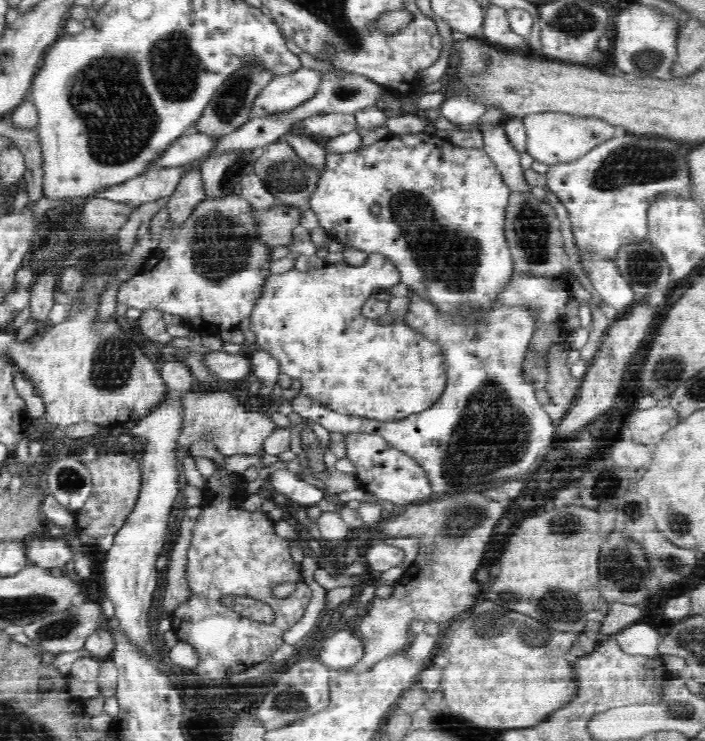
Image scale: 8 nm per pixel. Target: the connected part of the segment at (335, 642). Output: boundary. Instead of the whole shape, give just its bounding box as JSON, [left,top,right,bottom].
[319,627,365,671]

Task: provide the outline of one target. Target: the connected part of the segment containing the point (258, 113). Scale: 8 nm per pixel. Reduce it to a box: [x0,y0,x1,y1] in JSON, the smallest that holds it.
[249,67,319,117]

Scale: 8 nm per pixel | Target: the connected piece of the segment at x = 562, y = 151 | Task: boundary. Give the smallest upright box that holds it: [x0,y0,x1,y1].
[522,112,614,165]

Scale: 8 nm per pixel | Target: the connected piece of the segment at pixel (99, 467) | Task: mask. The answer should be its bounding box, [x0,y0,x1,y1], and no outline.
[75,450,142,553]

